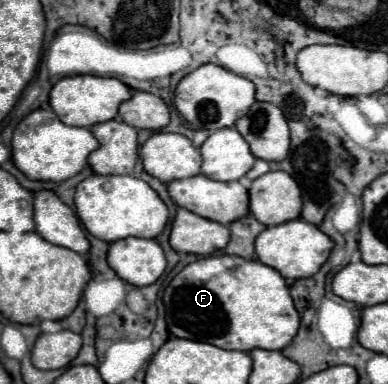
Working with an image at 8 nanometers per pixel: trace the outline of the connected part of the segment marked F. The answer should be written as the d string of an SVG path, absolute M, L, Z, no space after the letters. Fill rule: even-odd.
M212 255L186 265L164 291L168 331L180 339L194 339L220 349L252 351L284 349L300 327L300 315L288 285L276 269L258 259L244 261L232 255Z

